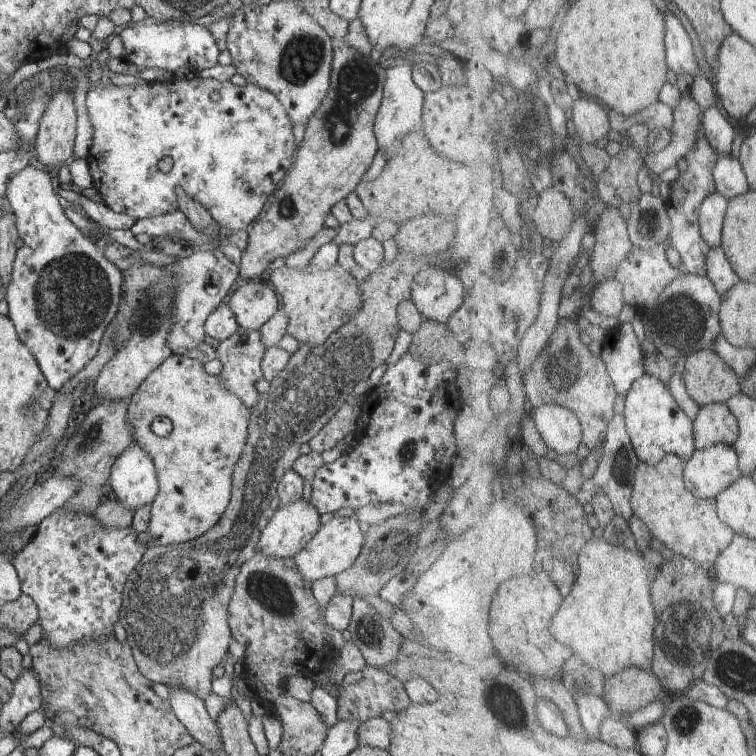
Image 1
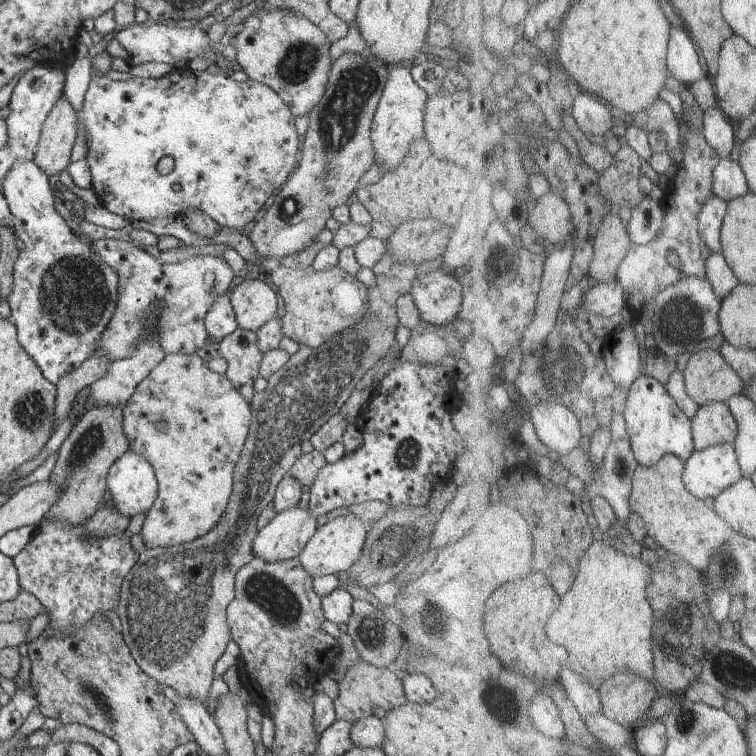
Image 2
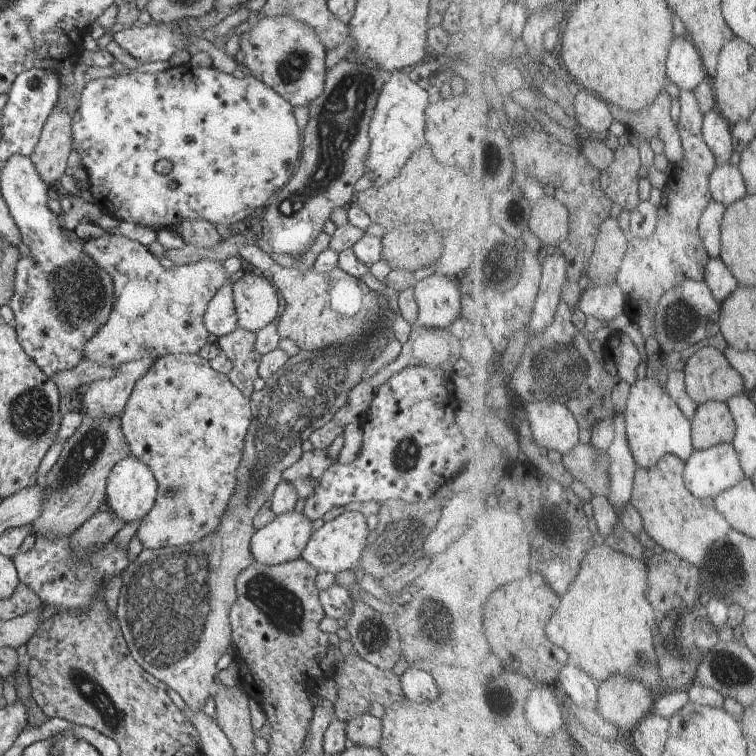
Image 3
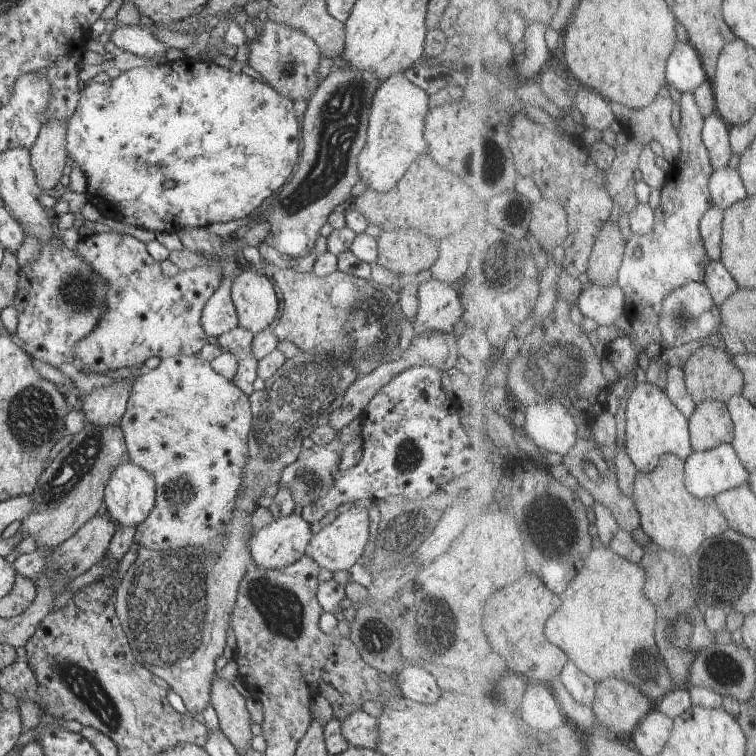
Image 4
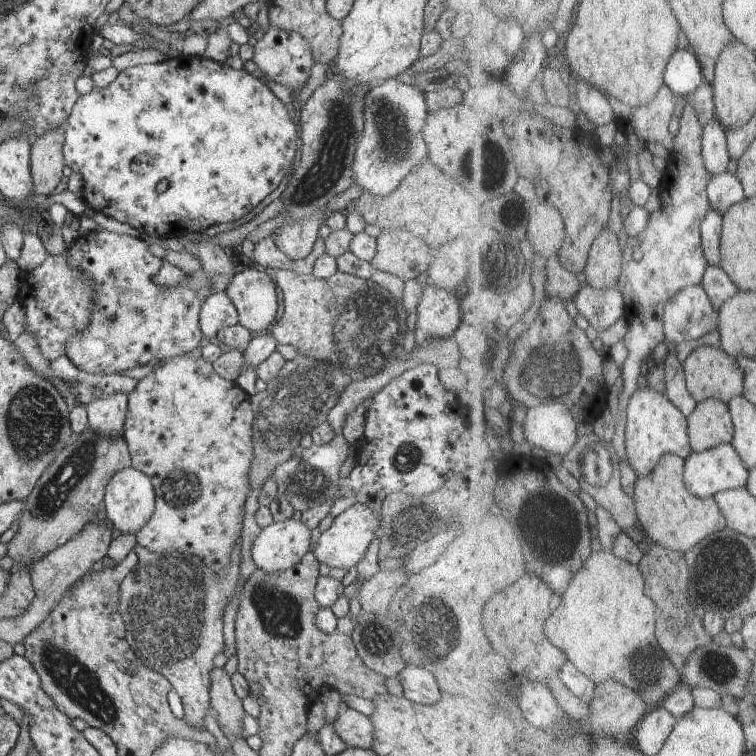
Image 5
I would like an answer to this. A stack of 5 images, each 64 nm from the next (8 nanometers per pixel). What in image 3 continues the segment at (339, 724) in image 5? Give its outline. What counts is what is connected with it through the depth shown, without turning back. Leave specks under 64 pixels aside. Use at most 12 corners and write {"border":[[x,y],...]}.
{"border":[[369,712],[346,723],[349,745],[378,749],[381,719]]}

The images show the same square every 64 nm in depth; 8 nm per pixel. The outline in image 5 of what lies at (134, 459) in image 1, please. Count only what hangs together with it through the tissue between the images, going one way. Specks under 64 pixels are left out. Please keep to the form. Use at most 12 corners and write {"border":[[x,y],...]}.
{"border":[[130,466],[106,485],[104,519],[138,534],[155,509],[149,476]]}

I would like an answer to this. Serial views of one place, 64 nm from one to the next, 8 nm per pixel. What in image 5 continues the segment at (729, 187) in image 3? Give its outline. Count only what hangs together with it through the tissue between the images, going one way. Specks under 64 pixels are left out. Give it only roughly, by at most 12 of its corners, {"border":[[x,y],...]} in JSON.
{"border":[[738,173],[715,175],[713,210],[728,214],[749,198]]}

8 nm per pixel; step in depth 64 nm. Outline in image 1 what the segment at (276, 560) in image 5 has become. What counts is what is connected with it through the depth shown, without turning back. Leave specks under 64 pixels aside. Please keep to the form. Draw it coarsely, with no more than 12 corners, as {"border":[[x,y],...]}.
{"border":[[303,498],[261,530],[256,550],[292,559],[321,526]]}

